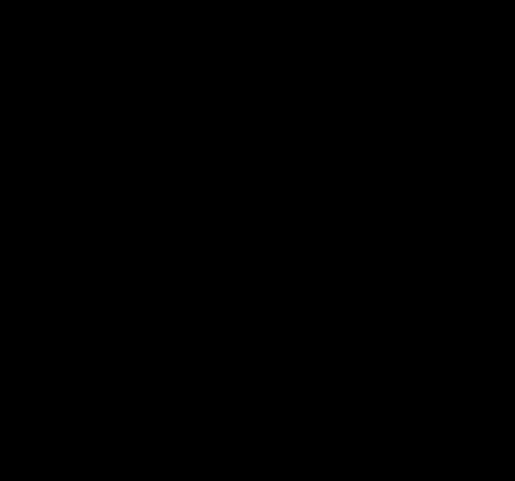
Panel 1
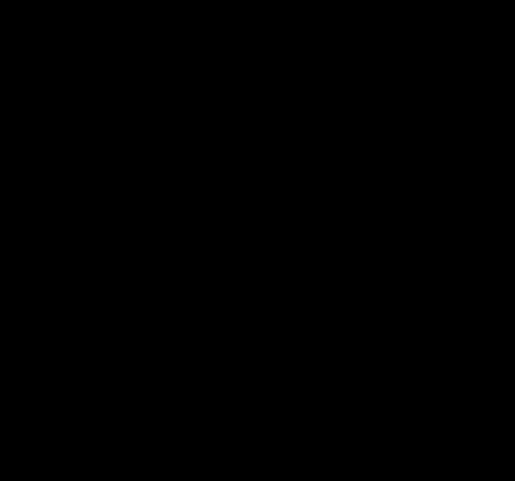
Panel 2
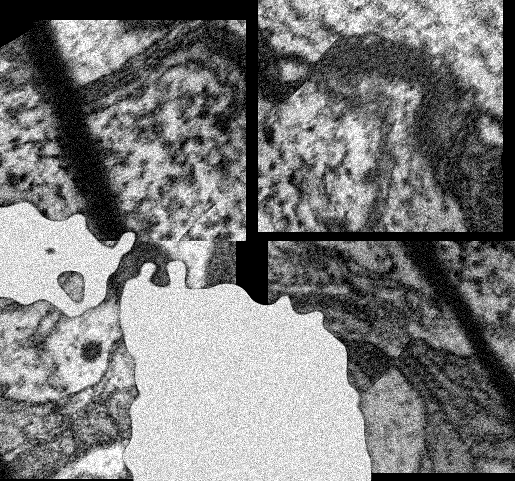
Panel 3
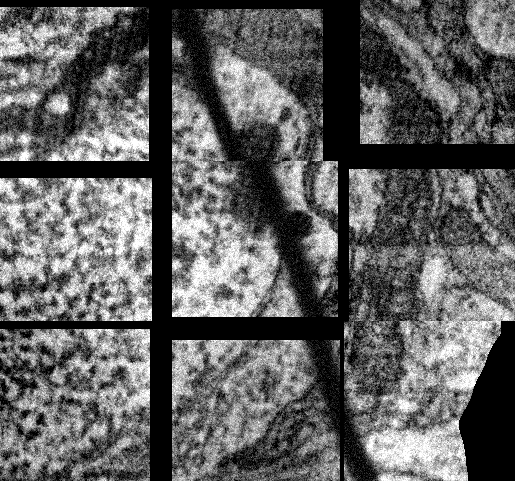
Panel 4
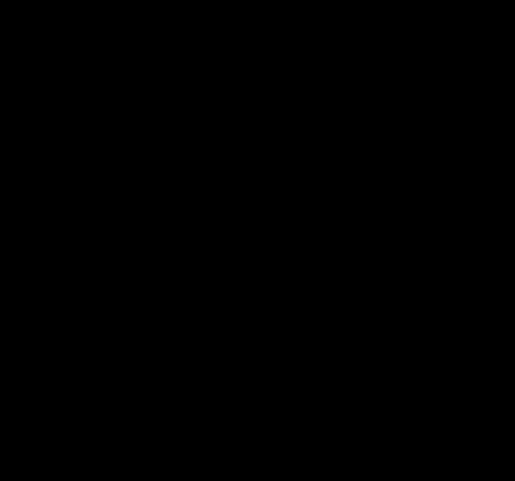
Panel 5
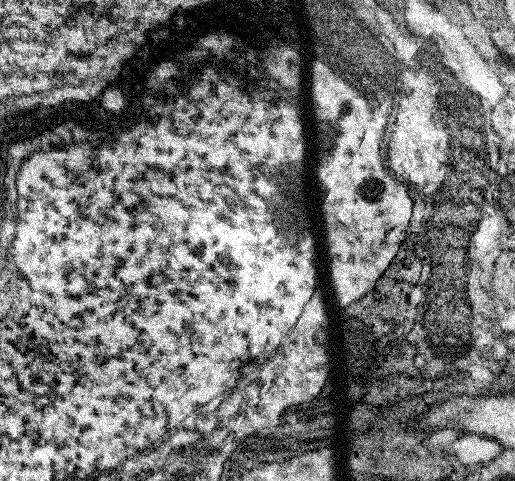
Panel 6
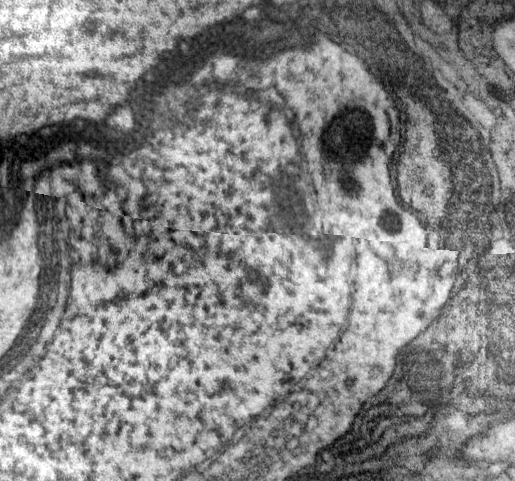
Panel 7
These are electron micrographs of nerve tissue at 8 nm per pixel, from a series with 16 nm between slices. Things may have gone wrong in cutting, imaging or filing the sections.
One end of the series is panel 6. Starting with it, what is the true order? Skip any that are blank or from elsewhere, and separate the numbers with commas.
6, 4, 7, 3

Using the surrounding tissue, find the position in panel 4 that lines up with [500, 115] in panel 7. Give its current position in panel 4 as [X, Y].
[463, 97]

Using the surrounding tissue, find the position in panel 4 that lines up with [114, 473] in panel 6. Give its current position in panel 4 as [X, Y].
[61, 479]

